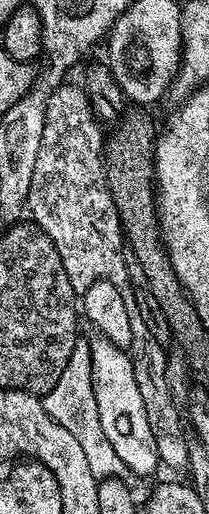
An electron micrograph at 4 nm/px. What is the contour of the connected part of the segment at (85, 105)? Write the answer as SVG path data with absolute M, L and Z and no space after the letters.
M62 84L53 91L53 95L45 105L45 123L43 124L43 140L39 144L39 160L35 160L35 176L31 176L31 188L27 210L32 221L41 227L43 232L55 244L59 252L59 260L63 260L63 268L67 272L67 280L71 280L74 291L83 292L91 288L99 280L107 280L119 288L123 295L123 304L127 304L127 316L131 316L131 344L129 350L135 368L135 380L139 383L139 392L143 396L143 409L147 411L147 421L151 424L151 436L155 436L155 448L160 465L170 466L173 470L184 471L189 464L190 439L185 439L187 426L183 421L183 410L178 399L174 398L171 388L167 388L167 350L151 336L151 328L139 316L139 308L135 308L135 292L127 276L127 246L123 241L123 231L119 212L111 200L111 192L105 183L105 159L103 157L102 123L93 113L93 105L80 85Z

